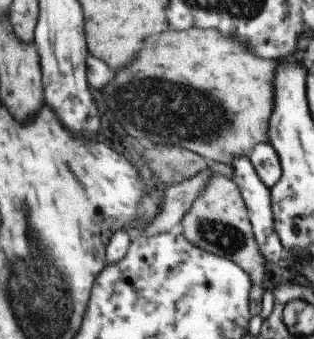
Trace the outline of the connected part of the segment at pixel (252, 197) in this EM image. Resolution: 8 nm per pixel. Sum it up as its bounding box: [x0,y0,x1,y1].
[229,156,287,263]

